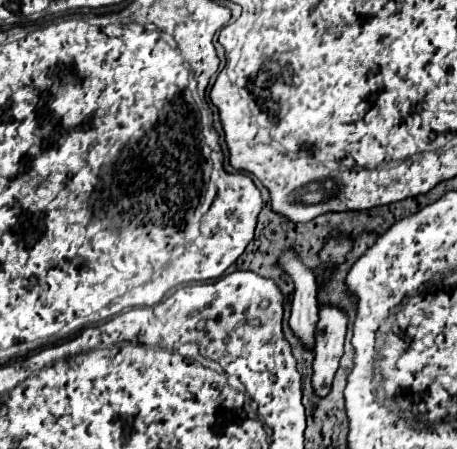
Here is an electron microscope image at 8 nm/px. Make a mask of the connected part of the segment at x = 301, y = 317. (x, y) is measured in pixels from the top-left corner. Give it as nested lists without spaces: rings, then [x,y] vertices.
[[[294,251],[284,253],[280,259],[284,271],[288,271],[296,283],[294,301],[292,301],[292,315],[290,315],[290,329],[302,341],[302,345],[312,351],[314,349],[314,333],[318,323],[318,301],[316,301],[316,279],[310,269],[304,267],[300,257]]]

